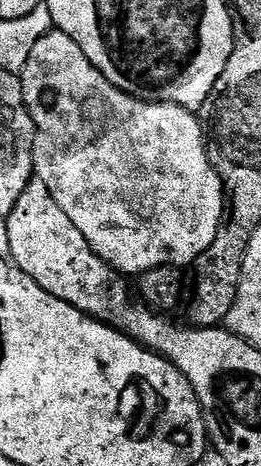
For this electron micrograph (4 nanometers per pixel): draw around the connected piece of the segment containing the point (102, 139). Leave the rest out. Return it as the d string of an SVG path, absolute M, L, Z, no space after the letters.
M58 29L43 36L43 40L35 44L35 52L31 52L29 64L31 69L27 74L27 105L37 129L37 139L33 145L33 165L40 181L49 185L49 191L55 196L59 208L63 208L63 212L71 216L75 228L83 232L95 253L126 276L140 276L148 270L158 270L164 266L192 267L200 259L201 254L207 252L207 248L211 248L227 218L227 191L220 176L217 175L213 161L209 159L207 134L203 126L201 130L198 115L175 104L145 102L142 98L136 98L115 88L115 84L111 84L111 80L107 80L107 76L103 76L103 72L99 72L99 68L95 68L95 64L91 64L87 56L83 56L83 48L79 48L79 44L71 40L71 36Z

